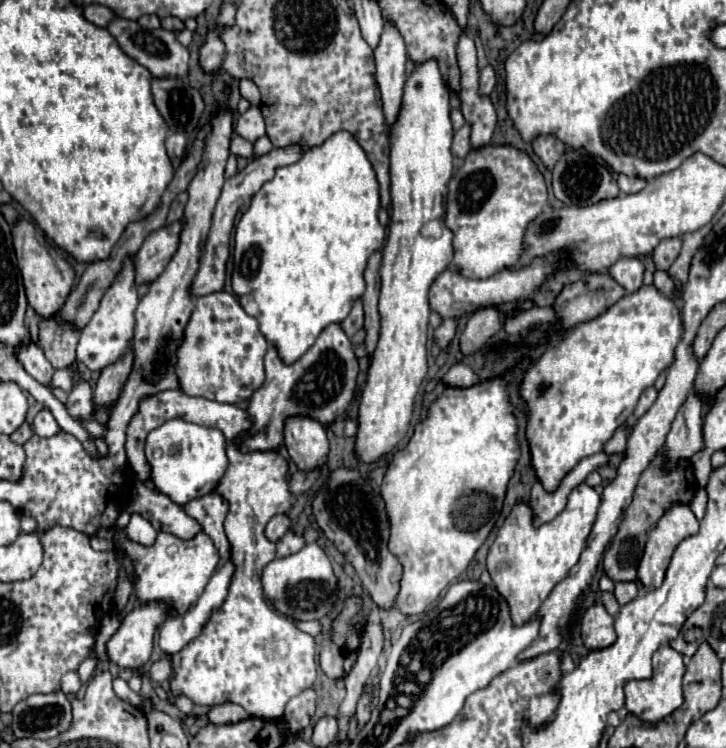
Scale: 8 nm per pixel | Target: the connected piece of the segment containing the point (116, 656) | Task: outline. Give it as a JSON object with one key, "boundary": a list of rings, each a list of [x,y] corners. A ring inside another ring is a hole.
{"boundary":[[[144,602],[126,614],[118,632],[108,642],[112,664],[140,672],[152,654],[154,634],[168,614],[170,606],[164,602]]]}

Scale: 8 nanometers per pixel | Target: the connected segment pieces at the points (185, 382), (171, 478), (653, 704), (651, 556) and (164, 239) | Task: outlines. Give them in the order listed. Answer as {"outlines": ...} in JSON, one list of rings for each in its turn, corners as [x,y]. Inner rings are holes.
{"outlines":[[[[214,292],[196,300],[196,310],[186,326],[184,342],[178,348],[176,374],[180,388],[190,396],[238,404],[248,400],[264,384],[264,354],[268,342],[258,322],[248,316],[240,302],[228,292]]],[[[168,420],[152,430],[146,438],[146,458],[152,466],[156,490],[170,496],[180,506],[214,492],[228,468],[224,434],[218,428],[206,428],[186,420]]],[[[670,644],[660,646],[654,652],[654,674],[648,680],[630,680],[624,686],[626,692],[626,708],[628,712],[636,714],[644,722],[660,722],[668,714],[672,714],[682,702],[682,678],[684,678],[684,662],[682,654],[670,648]]],[[[674,504],[668,512],[664,512],[664,516],[658,520],[656,528],[650,532],[650,538],[648,538],[644,556],[640,560],[640,566],[638,566],[638,578],[640,578],[640,582],[646,588],[658,588],[662,584],[662,580],[664,580],[666,568],[670,564],[670,558],[672,558],[676,546],[686,536],[692,536],[696,532],[698,532],[698,520],[696,520],[696,516],[694,516],[694,512],[690,510],[688,504]]],[[[182,220],[174,222],[172,226],[164,226],[152,236],[148,236],[142,244],[142,248],[136,252],[136,282],[152,282],[156,280],[174,252],[178,250],[180,242],[180,230],[182,230]]]]}

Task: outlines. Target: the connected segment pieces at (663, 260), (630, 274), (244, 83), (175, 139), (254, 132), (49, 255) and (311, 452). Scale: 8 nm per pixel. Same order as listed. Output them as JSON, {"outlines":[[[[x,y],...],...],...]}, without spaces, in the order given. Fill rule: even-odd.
{"outlines":[[[[668,238],[662,240],[656,250],[654,250],[654,264],[658,270],[668,270],[672,266],[672,262],[676,260],[676,256],[680,254],[682,248],[682,240],[680,238]]],[[[620,258],[608,268],[608,274],[626,290],[626,294],[636,292],[642,286],[644,264],[636,258]]],[[[240,80],[240,94],[246,98],[250,104],[261,104],[261,95],[252,80]]],[[[174,132],[166,138],[166,150],[170,160],[182,160],[184,152],[186,152],[186,136],[182,132]]],[[[250,106],[248,112],[238,116],[236,134],[246,138],[248,142],[256,142],[260,136],[266,134],[264,120],[262,120],[262,114],[260,114],[260,106]]],[[[20,220],[14,228],[12,228],[12,236],[14,236],[14,250],[16,250],[16,258],[18,258],[18,268],[24,280],[24,288],[26,288],[26,298],[28,304],[34,308],[34,312],[42,318],[54,318],[60,308],[64,306],[70,288],[74,284],[76,272],[72,268],[72,264],[62,258],[54,244],[46,240],[46,236],[28,220]]],[[[290,416],[284,422],[284,446],[300,470],[314,470],[328,460],[326,430],[308,416]]]]}

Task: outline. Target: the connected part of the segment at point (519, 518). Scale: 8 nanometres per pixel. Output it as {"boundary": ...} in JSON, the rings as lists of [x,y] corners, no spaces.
{"boundary":[[[580,484],[570,492],[566,508],[554,520],[542,526],[534,526],[532,508],[528,508],[526,502],[518,502],[512,508],[510,516],[498,530],[494,544],[490,546],[488,572],[496,590],[506,598],[516,626],[522,626],[538,612],[540,604],[548,598],[552,588],[576,564],[596,520],[598,506],[598,492],[588,484]]]}

